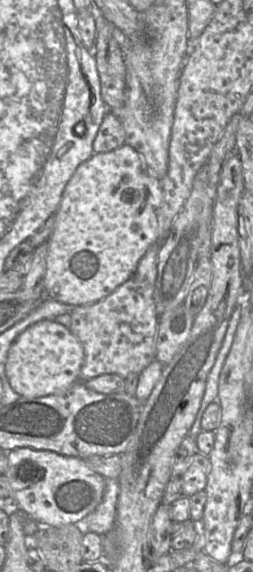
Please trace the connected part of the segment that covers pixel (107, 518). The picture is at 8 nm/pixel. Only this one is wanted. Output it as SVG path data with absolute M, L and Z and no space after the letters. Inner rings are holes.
M105 479L105 491L99 505L87 516L75 523L80 530L83 526L86 531L105 535L114 529L116 519L116 504L119 493L118 480Z

